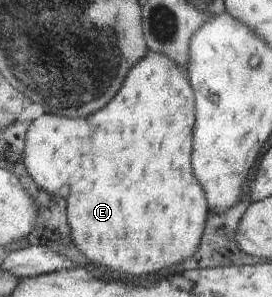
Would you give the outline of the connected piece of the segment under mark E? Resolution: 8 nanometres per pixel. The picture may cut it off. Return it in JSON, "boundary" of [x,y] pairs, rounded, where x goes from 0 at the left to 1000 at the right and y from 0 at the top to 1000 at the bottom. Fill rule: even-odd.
{"boundary":[[[551,168],[540,199],[526,199],[526,212],[511,212],[511,226],[496,226],[496,239],[482,239],[452,306],[423,327],[423,340],[408,340],[342,401],[246,401],[246,394],[169,380],[121,407],[99,444],[88,542],[118,603],[180,650],[217,657],[232,643],[232,630],[246,616],[261,616],[250,734],[265,764],[265,795],[276,798],[276,818],[327,865],[335,886],[408,906],[408,912],[445,912],[467,926],[563,926],[563,919],[585,919],[592,906],[621,906],[621,899],[695,879],[739,832],[739,811],[761,778],[761,737],[768,744],[783,737],[772,677],[761,677],[754,636],[739,636],[739,616],[717,596],[717,569],[710,569],[710,441],[724,421],[728,357],[702,256],[680,246],[629,189]]]}

